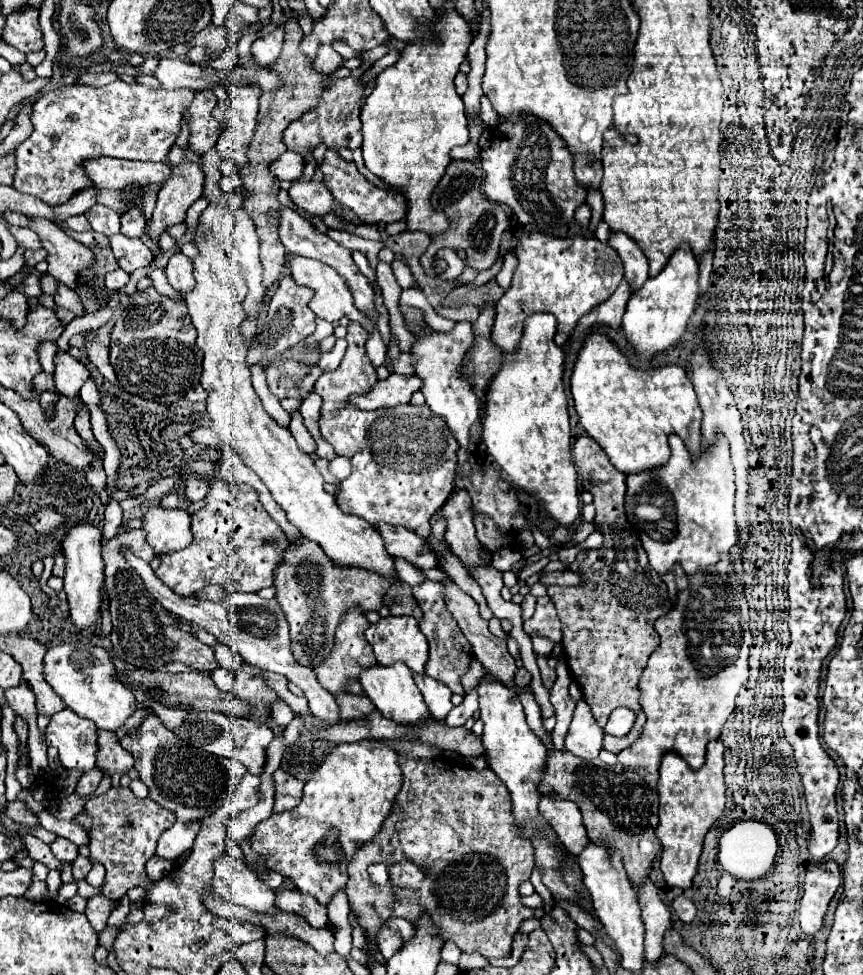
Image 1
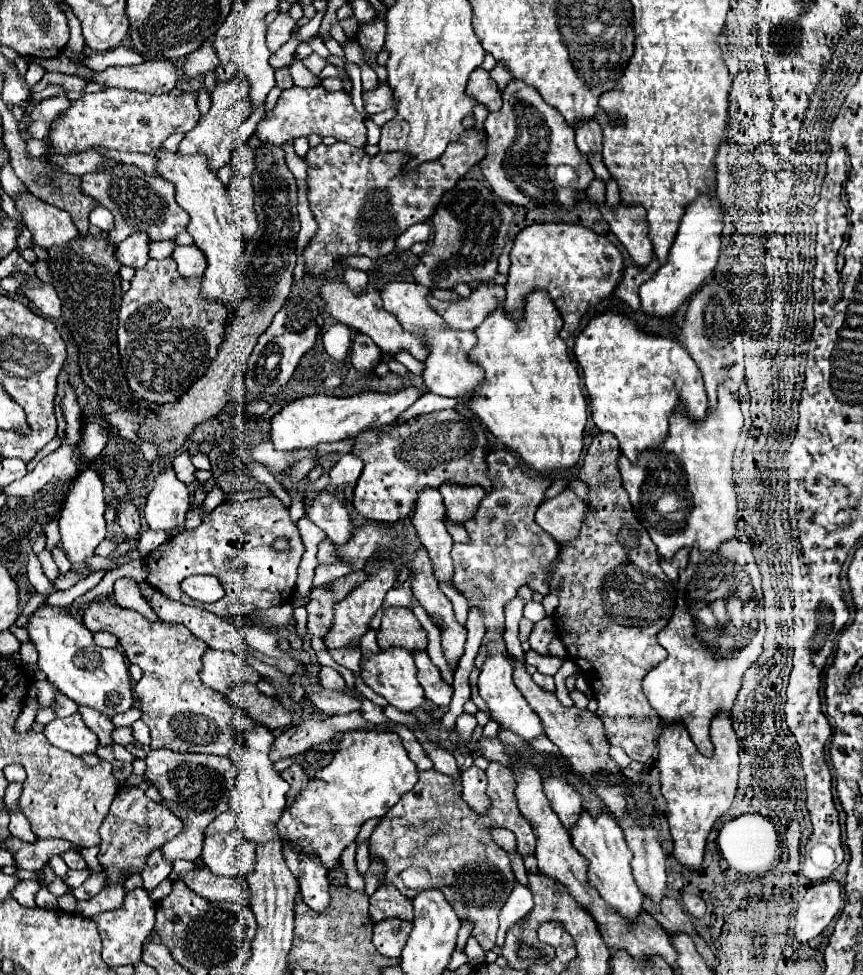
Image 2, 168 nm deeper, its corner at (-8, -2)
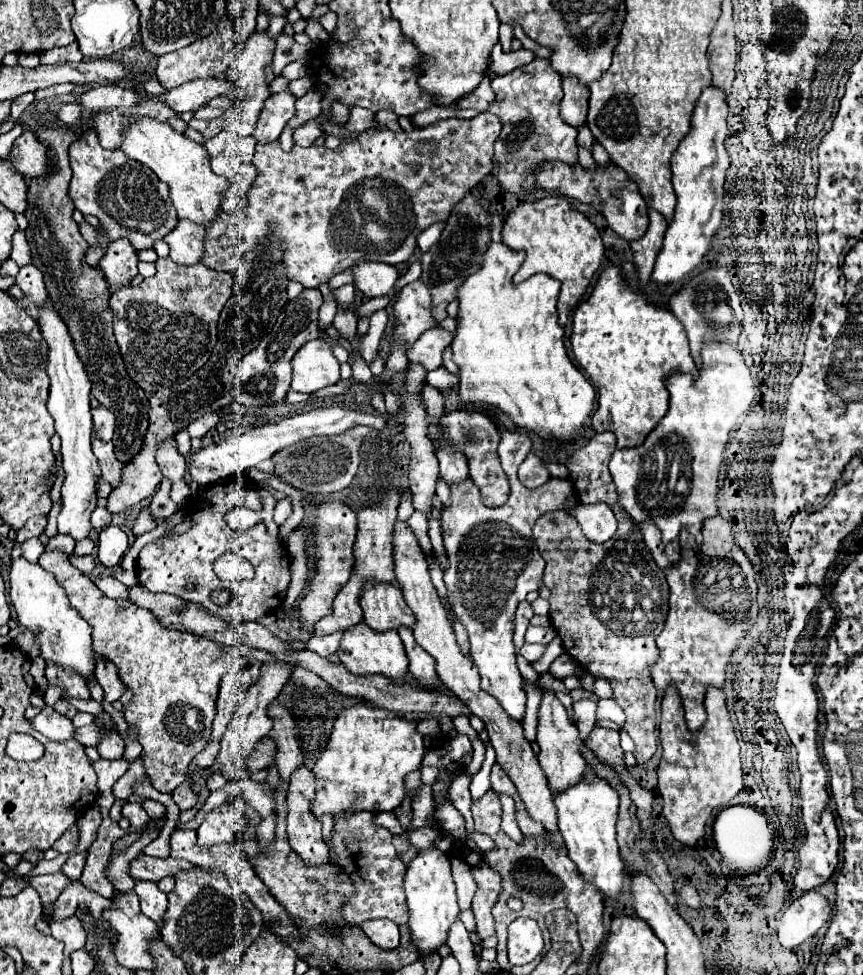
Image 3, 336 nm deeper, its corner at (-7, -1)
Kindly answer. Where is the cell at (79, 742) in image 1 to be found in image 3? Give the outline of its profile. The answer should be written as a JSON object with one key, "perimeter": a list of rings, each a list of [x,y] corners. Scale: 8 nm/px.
{"perimeter":[[[43,706],[41,714],[33,718],[33,728],[39,730],[43,736],[47,736],[53,742],[65,742],[75,736],[75,724],[65,718],[63,714],[55,712],[51,706]]]}

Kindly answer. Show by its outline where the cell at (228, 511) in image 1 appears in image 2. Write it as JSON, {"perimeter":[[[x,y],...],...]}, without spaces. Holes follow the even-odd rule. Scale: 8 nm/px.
{"perimeter":[[[272,495],[264,499],[252,499],[246,503],[224,501],[196,529],[184,531],[164,541],[144,559],[148,567],[146,583],[158,589],[164,597],[180,601],[184,605],[198,605],[210,613],[224,617],[248,615],[248,611],[260,611],[264,607],[274,607],[276,603],[290,601],[302,555],[304,545],[300,541],[298,527],[294,525],[294,521],[290,519],[286,507],[280,503],[278,497]],[[280,537],[290,539],[286,551],[274,549],[274,541]],[[234,555],[240,555],[248,563],[244,575],[228,571],[224,561]],[[198,573],[208,573],[220,579],[226,595],[218,603],[200,603],[180,589],[180,583],[186,577]]]}

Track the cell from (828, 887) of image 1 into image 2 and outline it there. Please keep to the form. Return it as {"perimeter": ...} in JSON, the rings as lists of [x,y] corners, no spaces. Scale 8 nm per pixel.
{"perimeter":[[[830,879],[808,887],[796,911],[796,921],[792,929],[794,939],[798,943],[806,943],[818,937],[838,915],[840,907],[842,907],[842,893],[836,881]]]}

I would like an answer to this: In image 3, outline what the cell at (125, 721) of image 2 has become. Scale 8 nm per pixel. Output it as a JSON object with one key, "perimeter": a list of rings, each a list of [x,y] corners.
{"perimeter":[[[69,698],[69,702],[77,708],[77,710],[83,710],[83,712],[89,712],[93,716],[99,716],[103,714],[103,706],[95,700],[75,700],[75,698]]]}

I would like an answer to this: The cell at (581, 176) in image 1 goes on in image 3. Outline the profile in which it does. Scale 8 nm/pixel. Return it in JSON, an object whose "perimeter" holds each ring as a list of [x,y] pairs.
{"perimeter":[[[565,78],[563,92],[565,96],[561,100],[561,118],[573,128],[587,126],[589,90],[579,90],[579,86],[575,86],[575,78]]]}

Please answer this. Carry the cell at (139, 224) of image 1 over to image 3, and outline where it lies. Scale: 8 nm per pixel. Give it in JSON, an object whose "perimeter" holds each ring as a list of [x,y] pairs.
{"perimeter":[[[119,238],[109,244],[107,254],[99,260],[109,286],[125,286],[133,276],[137,276],[137,252],[127,238]]]}

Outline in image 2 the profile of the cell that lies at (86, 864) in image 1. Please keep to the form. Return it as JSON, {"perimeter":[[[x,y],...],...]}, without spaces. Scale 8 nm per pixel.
{"perimeter":[[[84,869],[84,871],[68,871],[64,877],[62,877],[62,881],[68,885],[68,887],[80,887],[84,881],[86,881],[86,877],[88,877],[88,869]]]}

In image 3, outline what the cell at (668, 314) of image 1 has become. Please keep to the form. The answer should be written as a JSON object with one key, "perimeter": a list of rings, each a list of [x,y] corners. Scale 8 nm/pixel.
{"perimeter":[[[705,88],[701,94],[695,112],[693,126],[687,138],[679,144],[673,154],[671,170],[673,170],[673,188],[677,194],[677,206],[673,222],[669,224],[663,240],[663,248],[655,260],[655,268],[651,280],[655,284],[669,284],[685,278],[697,266],[701,266],[705,254],[711,250],[713,236],[717,234],[723,220],[723,194],[725,194],[725,174],[729,168],[729,158],[723,146],[727,136],[727,102],[719,88]]]}

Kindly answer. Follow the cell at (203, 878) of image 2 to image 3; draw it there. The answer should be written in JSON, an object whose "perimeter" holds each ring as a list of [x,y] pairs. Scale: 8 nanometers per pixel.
{"perimeter":[[[137,856],[137,860],[131,862],[131,874],[135,880],[153,880],[153,882],[159,882],[167,876],[175,876],[177,872],[189,872],[191,868],[199,866],[173,858],[151,858],[151,856]]]}

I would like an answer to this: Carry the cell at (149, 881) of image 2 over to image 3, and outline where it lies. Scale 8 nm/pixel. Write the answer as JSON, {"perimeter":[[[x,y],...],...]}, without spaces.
{"perimeter":[[[139,880],[135,884],[135,894],[141,900],[143,914],[159,924],[159,918],[163,916],[163,910],[167,910],[167,896],[157,890],[155,882],[149,882],[149,880]]]}

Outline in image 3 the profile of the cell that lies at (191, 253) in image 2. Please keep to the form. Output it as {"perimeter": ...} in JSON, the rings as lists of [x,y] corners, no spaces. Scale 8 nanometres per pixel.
{"perimeter":[[[179,220],[179,226],[165,236],[165,242],[169,244],[171,260],[179,264],[199,264],[205,254],[205,228]]]}

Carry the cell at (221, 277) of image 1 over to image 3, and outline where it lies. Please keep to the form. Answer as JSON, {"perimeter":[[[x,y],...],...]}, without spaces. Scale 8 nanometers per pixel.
{"perimeter":[[[139,118],[131,126],[127,126],[127,130],[123,130],[121,150],[129,158],[151,168],[161,182],[169,184],[169,196],[177,208],[179,218],[209,228],[211,222],[219,216],[221,202],[229,190],[229,182],[223,176],[211,174],[213,170],[209,164],[209,154],[203,144],[185,138],[183,134],[171,130],[171,126],[163,126],[163,122]]]}

